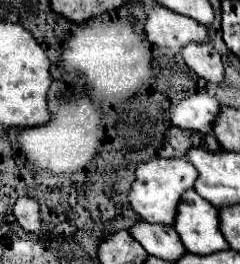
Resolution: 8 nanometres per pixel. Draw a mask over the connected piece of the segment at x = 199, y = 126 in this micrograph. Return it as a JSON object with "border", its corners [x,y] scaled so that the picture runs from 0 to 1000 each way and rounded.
{"border":[[[808,356],[708,402],[708,455],[725,477],[808,492],[808,500],[883,500],[883,455],[908,432],[917,386],[867,356]]]}

